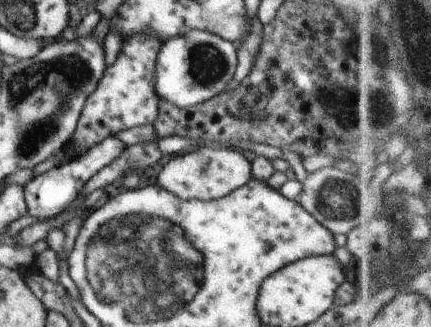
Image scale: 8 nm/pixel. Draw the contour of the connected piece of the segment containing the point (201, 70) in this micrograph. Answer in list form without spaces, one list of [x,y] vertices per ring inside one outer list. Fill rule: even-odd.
[[[191,29],[187,35],[177,35],[162,42],[155,67],[155,91],[170,107],[193,108],[225,91],[235,75],[238,57],[236,44],[214,33]]]

